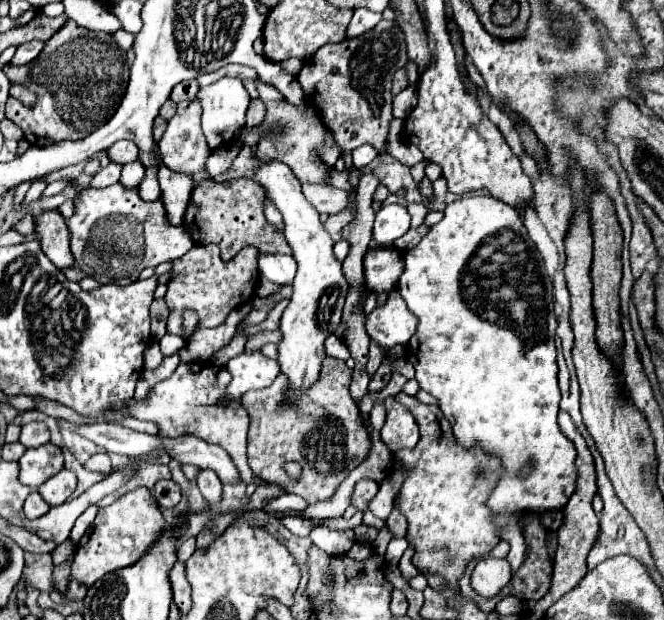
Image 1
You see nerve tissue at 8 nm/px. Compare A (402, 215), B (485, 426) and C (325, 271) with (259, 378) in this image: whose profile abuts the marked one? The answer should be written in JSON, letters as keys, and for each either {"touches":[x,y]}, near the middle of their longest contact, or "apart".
{"A":"apart","B":"apart","C":{"touches":[278,365]}}

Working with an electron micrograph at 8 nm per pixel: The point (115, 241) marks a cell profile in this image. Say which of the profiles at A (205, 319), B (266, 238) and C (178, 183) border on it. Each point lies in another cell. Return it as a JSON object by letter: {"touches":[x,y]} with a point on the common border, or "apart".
{"A":{"touches":[182,254]},"B":{"touches":[188,232]},"C":{"touches":[165,215]}}

